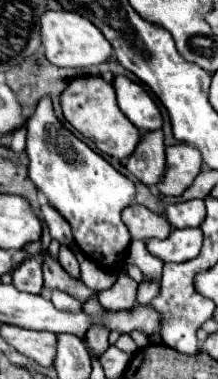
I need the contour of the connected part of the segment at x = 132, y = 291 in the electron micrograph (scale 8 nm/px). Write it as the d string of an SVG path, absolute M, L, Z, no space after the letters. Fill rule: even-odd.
M119 275L111 289L99 293L99 303L103 307L133 307L135 295L137 295L137 283L127 275Z

